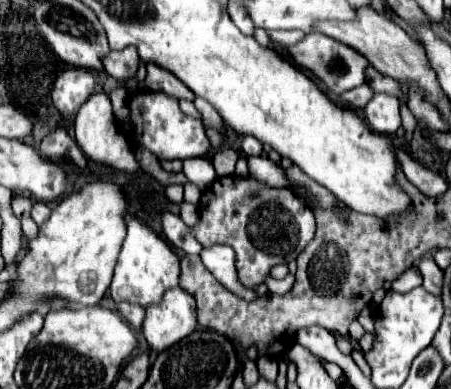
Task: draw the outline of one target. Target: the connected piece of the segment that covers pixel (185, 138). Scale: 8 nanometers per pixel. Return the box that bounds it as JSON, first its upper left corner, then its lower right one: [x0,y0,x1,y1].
[130,92,210,158]

